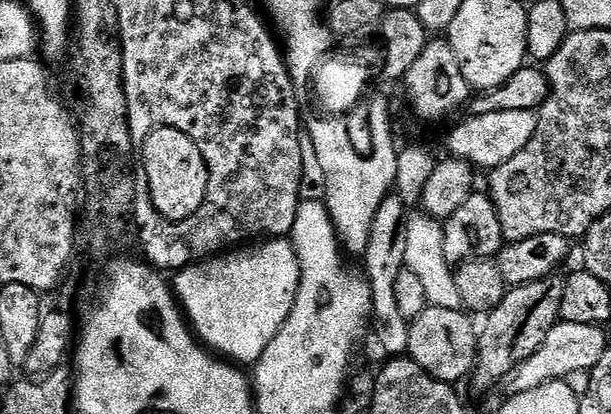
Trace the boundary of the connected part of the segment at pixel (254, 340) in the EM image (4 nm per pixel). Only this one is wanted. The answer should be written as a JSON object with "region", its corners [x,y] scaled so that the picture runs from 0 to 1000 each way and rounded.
{"region":[[[429,580],[401,599],[383,599],[355,618],[318,633],[291,652],[282,671],[282,698],[319,809],[349,853],[385,877],[419,879],[432,841],[445,831],[452,802],[471,773],[478,734],[488,713],[491,638],[473,580]]]}

